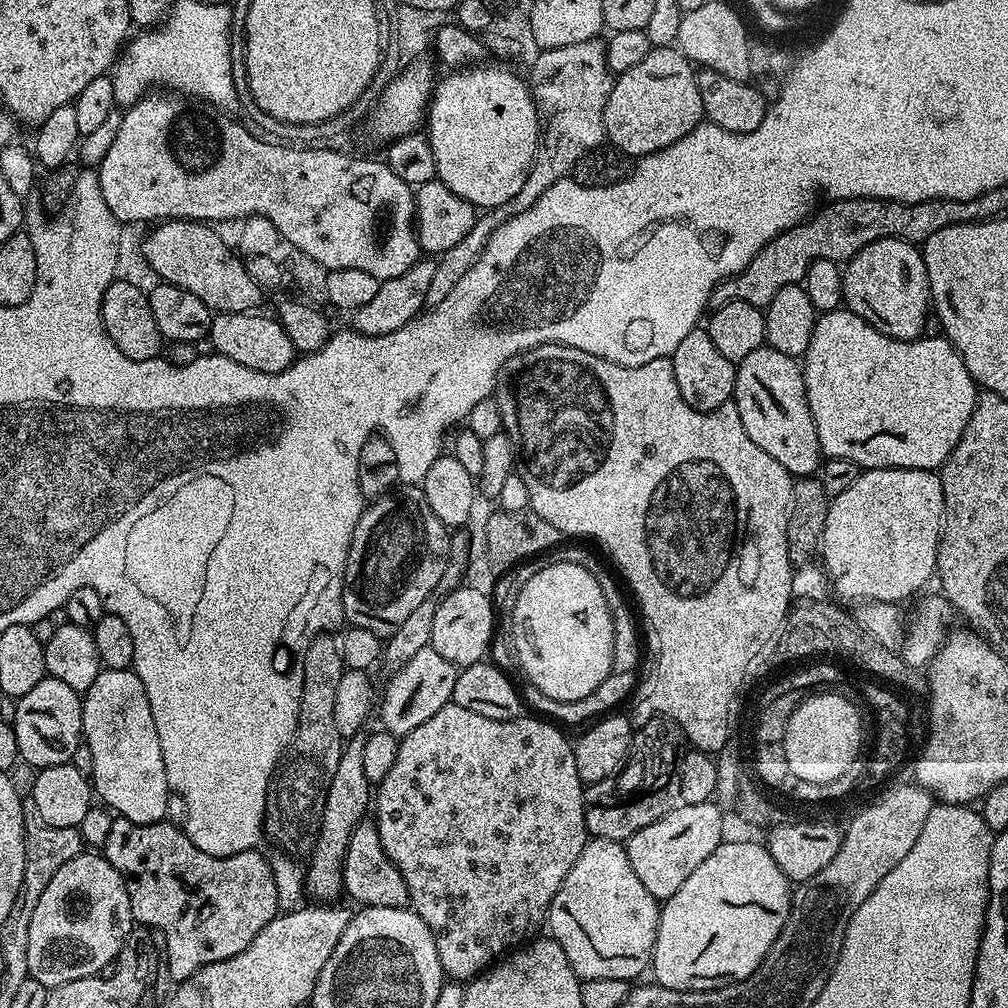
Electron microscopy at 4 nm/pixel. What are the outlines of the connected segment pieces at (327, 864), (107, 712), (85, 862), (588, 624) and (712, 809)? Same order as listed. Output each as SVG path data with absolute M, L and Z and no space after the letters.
M363 735L353 736L347 741L342 750L342 758L338 762L338 771L334 778L330 778L330 790L326 794L326 806L322 810L322 822L320 831L316 833L316 845L312 847L306 863L306 892L313 901L332 902L337 899L336 895L344 892L344 855L346 846L350 842L350 834L365 819L364 816L370 812L370 785L366 773L362 767L362 746L365 737Z
M104 668L98 674L98 678L94 678L94 686L90 686L88 692L83 693L82 703L82 733L83 743L87 744L90 750L90 758L92 759L92 774L90 783L94 789L95 795L98 797L99 803L104 808L111 810L119 819L129 820L135 824L158 824L165 819L164 816L168 812L168 796L170 797L170 789L168 787L168 779L166 778L166 766L162 762L162 742L158 742L158 729L154 726L154 714L150 714L150 698L146 698L146 686L142 686L142 678L138 678L138 674L131 668L123 668L122 670L114 670L113 668Z
M82 850L56 871L38 897L38 906L34 906L34 918L30 918L30 946L26 946L29 977L51 990L78 978L103 973L119 957L133 927L130 894L122 874L118 874L99 851Z
M570 562L548 565L535 574L534 578L530 578L530 582L522 586L518 602L514 602L510 623L512 644L516 647L521 670L528 675L527 683L542 690L546 698L554 698L558 702L574 702L578 698L586 698L590 690L597 688L598 682L602 682L612 673L614 626L610 607L594 574L590 574L582 565L572 565Z
M681 802L658 818L658 822L642 826L638 834L627 840L630 866L654 899L663 902L678 894L678 886L682 886L682 882L686 882L686 878L690 878L690 874L694 874L694 870L698 870L698 866L702 866L710 854L714 854L716 847L725 839L724 816L725 813L714 802Z

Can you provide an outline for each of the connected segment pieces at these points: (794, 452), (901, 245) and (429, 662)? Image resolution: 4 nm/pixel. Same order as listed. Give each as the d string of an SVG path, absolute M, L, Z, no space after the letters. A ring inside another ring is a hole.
M762 346L736 364L736 381L732 400L738 406L742 426L761 450L774 462L782 462L793 477L811 476L822 463L818 434L806 402L806 386L801 361L794 356Z
M894 238L870 242L870 246L847 261L843 273L843 303L848 311L895 340L919 340L925 335L924 323L928 316L930 320L930 297L924 254L917 245Z
M431 646L418 650L418 654L410 658L410 662L389 675L392 677L384 692L382 688L382 695L378 700L378 716L380 712L380 720L384 723L381 724L383 731L403 738L410 734L410 730L422 726L422 722L434 718L434 714L438 714L438 710L442 710L442 706L449 704L452 699L457 671L457 665L446 662L446 658L442 658L442 654L438 654L438 650Z

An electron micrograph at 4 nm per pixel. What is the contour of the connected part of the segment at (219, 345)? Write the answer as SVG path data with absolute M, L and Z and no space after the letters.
M255 311L251 312L218 312L212 317L212 329L209 330L207 339L212 340L211 351L217 356L225 356L238 366L250 366L250 370L258 370L262 374L278 374L292 365L297 359L298 353L294 342L290 342L290 334L280 325L279 319L268 316L256 316Z

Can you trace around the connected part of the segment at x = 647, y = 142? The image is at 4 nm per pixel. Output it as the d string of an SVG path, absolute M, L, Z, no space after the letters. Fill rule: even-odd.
M653 47L642 62L619 73L612 81L604 107L607 143L625 157L649 156L690 134L705 119L702 94L698 94L697 69L675 47Z

